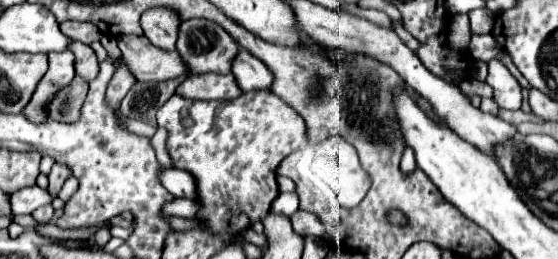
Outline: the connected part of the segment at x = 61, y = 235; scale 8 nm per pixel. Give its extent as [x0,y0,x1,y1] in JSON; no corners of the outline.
[36,222,110,239]

